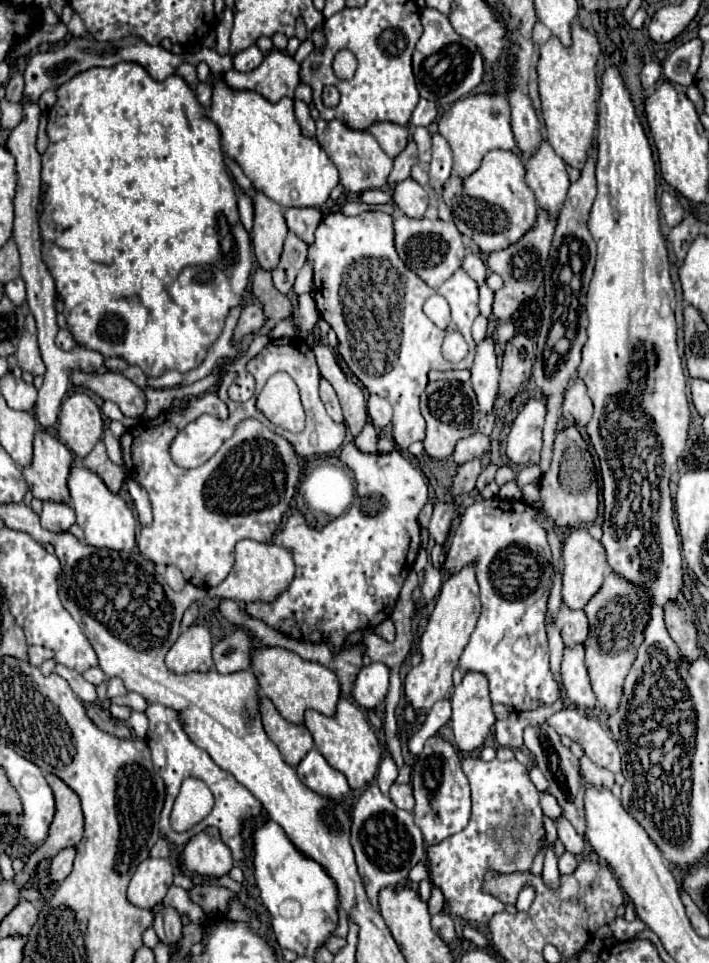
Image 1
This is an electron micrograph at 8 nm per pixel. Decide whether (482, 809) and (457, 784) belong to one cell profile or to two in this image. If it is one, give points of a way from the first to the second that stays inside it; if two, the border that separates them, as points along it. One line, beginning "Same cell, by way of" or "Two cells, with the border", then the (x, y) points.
Two cells, with the border (426, 847), (439, 844), (445, 838), (461, 832), (469, 823), (472, 802), (469, 781), (461, 768), (461, 758)

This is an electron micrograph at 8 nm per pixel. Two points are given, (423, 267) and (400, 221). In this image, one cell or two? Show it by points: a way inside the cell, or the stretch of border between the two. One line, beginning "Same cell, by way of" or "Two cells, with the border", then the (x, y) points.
Same cell, by way of (404, 248)

